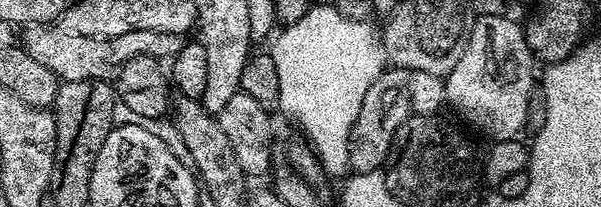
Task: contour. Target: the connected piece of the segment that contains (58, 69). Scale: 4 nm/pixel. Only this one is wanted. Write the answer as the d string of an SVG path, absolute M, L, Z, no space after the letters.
M27 25L21 30L20 44L22 48L36 59L36 63L48 67L62 81L76 79L96 79L105 81L113 78L128 59L137 57L157 57L159 59L173 58L175 53L182 50L183 38L177 33L161 33L151 29L128 31L115 37L89 37L74 33L65 27L45 25Z

